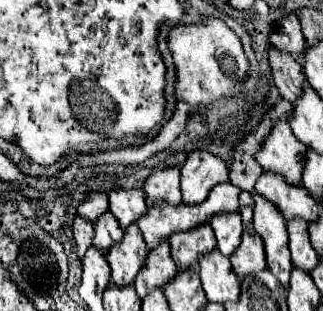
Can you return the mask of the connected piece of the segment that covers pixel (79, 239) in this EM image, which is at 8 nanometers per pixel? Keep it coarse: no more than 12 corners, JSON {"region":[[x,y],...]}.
{"region":[[77,217],[73,223],[79,259],[93,241],[93,225]]}

